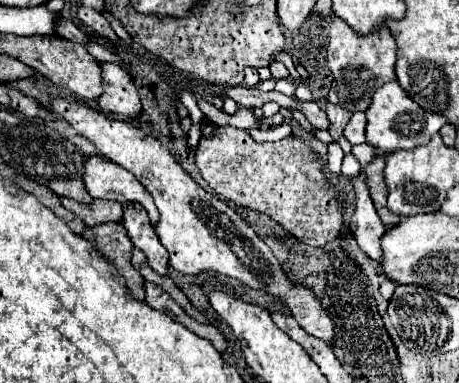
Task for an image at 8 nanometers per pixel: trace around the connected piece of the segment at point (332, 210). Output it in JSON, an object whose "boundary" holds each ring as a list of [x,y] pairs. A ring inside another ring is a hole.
{"boundary":[[[222,126],[210,138],[200,138],[194,162],[218,196],[270,216],[312,248],[326,246],[344,234],[342,198],[324,178],[322,158],[294,134],[280,142],[256,142],[246,130]]]}

